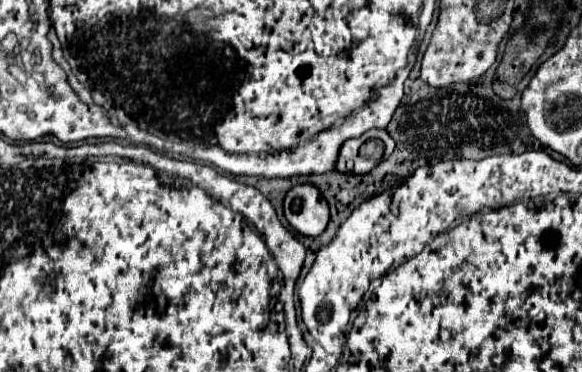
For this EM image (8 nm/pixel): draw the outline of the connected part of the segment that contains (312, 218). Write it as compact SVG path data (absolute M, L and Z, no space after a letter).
M298 183L284 197L284 217L300 235L318 237L328 225L330 209L314 185Z

